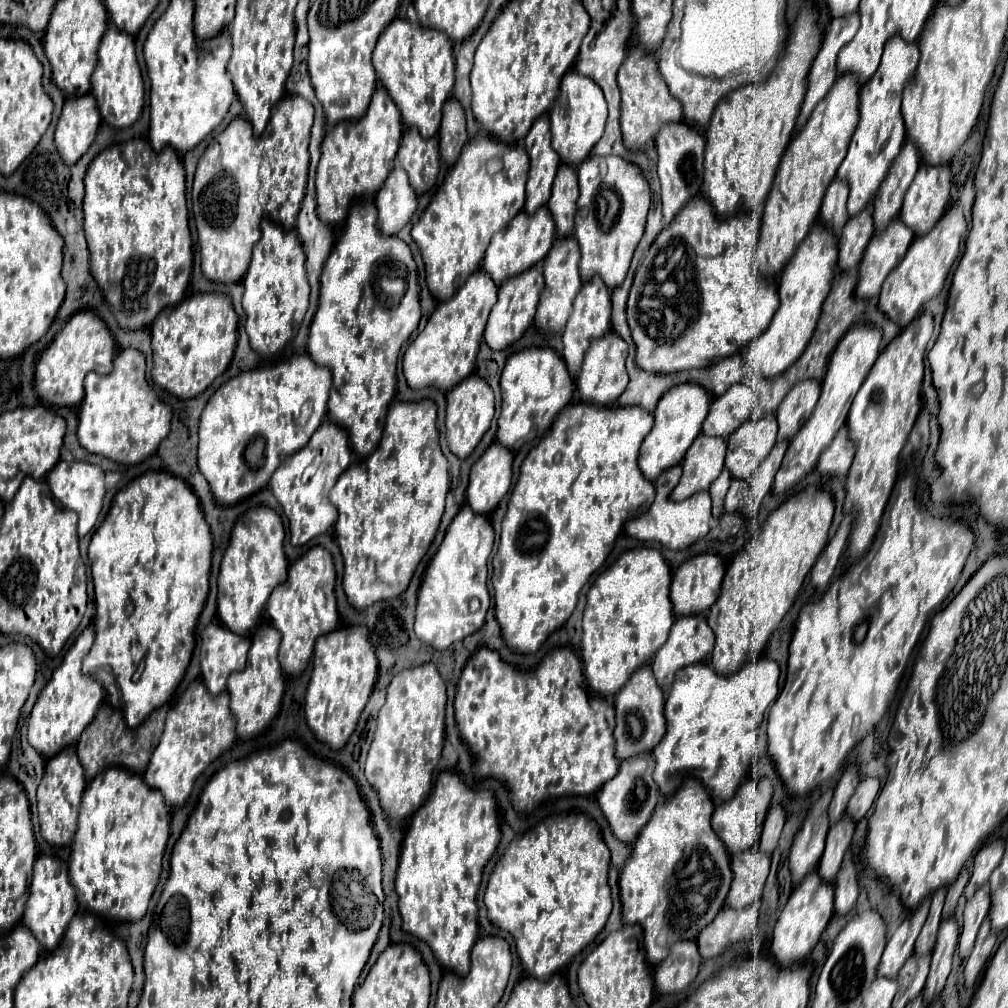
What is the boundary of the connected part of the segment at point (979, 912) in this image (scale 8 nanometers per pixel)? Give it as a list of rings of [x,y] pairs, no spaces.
[[[982,885],[972,899],[968,899],[966,909],[964,909],[964,925],[962,925],[962,933],[960,933],[960,957],[966,959],[974,947],[974,939],[978,933],[978,927],[982,923],[982,919],[988,915],[990,909],[990,889],[988,885]]]

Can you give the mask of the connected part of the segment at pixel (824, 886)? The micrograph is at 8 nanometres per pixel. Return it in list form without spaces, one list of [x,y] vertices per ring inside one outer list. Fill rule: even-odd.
[[[814,869],[808,873],[808,877],[792,891],[786,907],[782,909],[776,925],[774,925],[774,937],[772,937],[772,953],[776,961],[786,965],[796,965],[806,959],[806,955],[814,949],[818,943],[822,931],[826,929],[830,917],[834,915],[834,885],[826,883],[818,871]]]

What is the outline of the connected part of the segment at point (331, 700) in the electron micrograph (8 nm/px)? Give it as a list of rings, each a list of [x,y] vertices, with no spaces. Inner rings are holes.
[[[338,627],[316,639],[312,675],[306,689],[306,721],[320,741],[326,741],[332,749],[346,745],[368,703],[376,675],[378,663],[366,627]]]

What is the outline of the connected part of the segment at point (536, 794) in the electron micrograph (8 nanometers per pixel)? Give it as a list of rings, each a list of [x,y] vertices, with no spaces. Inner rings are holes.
[[[480,647],[462,669],[454,715],[462,739],[480,759],[474,763],[476,777],[498,777],[508,783],[516,811],[532,811],[540,801],[562,795],[594,795],[604,781],[616,775],[620,761],[614,755],[615,711],[604,697],[592,695],[584,681],[582,663],[568,647],[552,649],[532,671],[520,671],[502,657]]]

